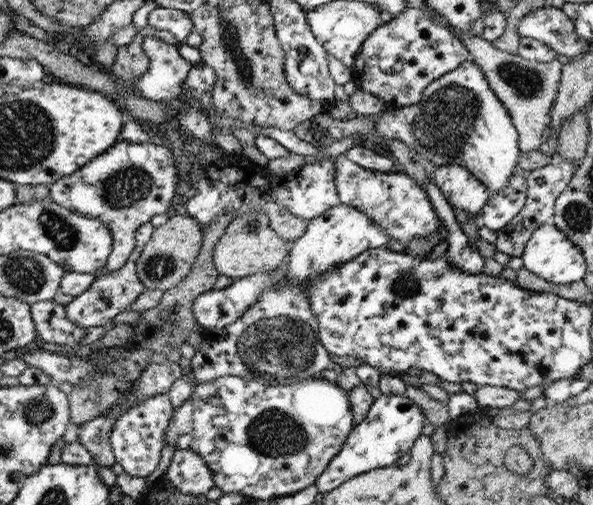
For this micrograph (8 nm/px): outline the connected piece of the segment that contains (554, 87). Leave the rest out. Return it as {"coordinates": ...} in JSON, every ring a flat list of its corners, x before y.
{"coordinates":[[441,21,441,23,450,28,470,48,474,58,473,62,485,73,490,88,509,109,513,123,521,134,521,149,524,152,530,152,540,148,549,139,552,106,556,102,557,92,560,90,564,60,556,58,548,63,525,60,518,54,514,55,496,48,493,43,483,37,478,37,470,32,455,30,445,21]]}

